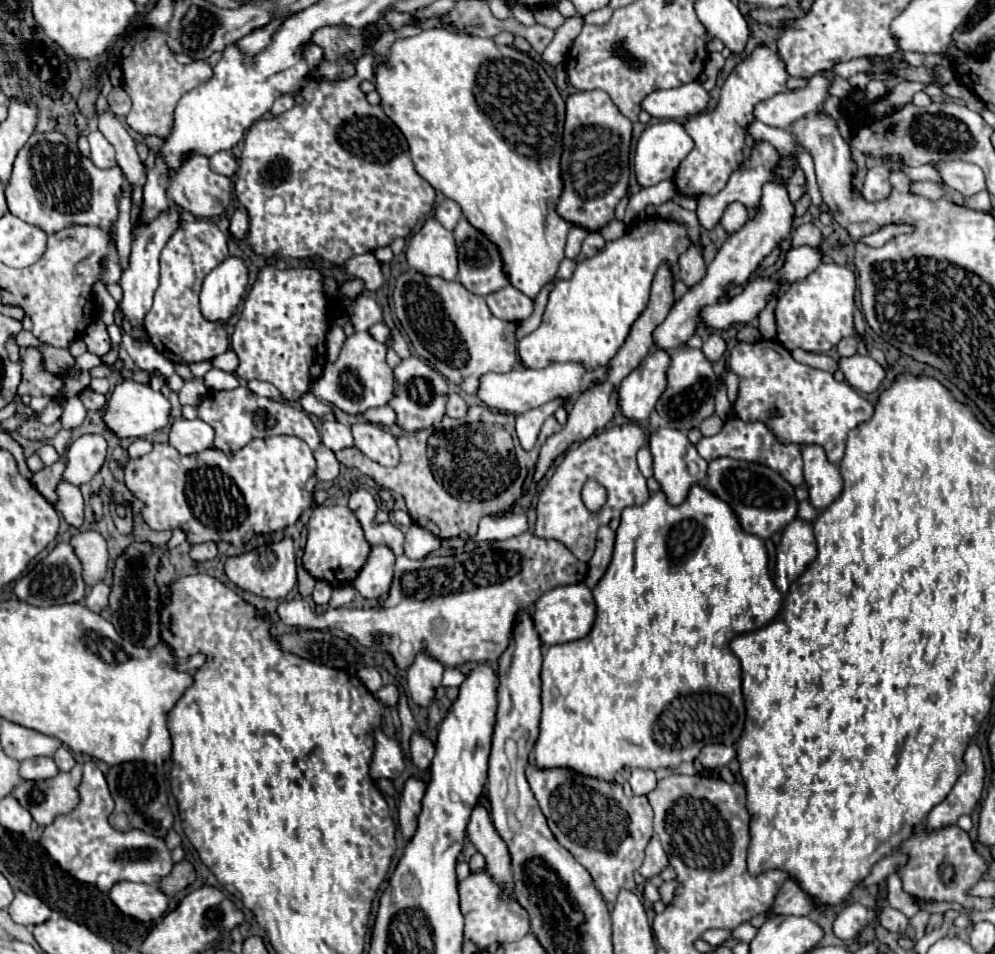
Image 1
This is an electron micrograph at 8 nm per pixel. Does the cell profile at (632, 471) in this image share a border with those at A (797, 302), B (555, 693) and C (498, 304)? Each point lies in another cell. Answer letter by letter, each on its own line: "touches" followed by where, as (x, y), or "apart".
A: apart
B: touches (635, 504)
C: apart

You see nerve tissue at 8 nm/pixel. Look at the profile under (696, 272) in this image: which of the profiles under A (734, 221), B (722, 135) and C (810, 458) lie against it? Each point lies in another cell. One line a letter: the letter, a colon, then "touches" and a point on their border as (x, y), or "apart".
A: apart
B: apart
C: apart

